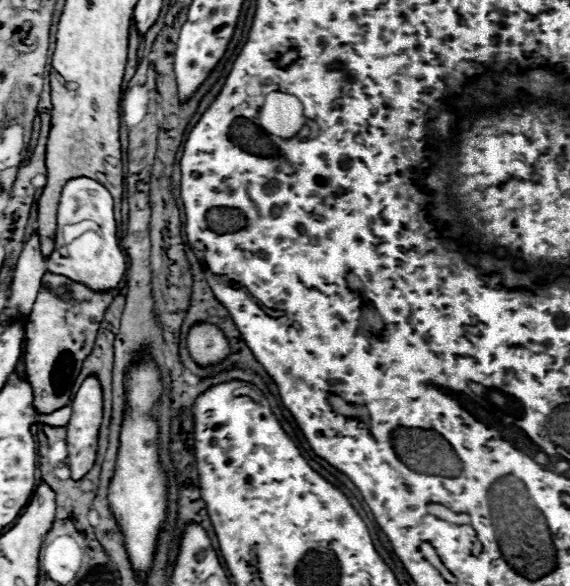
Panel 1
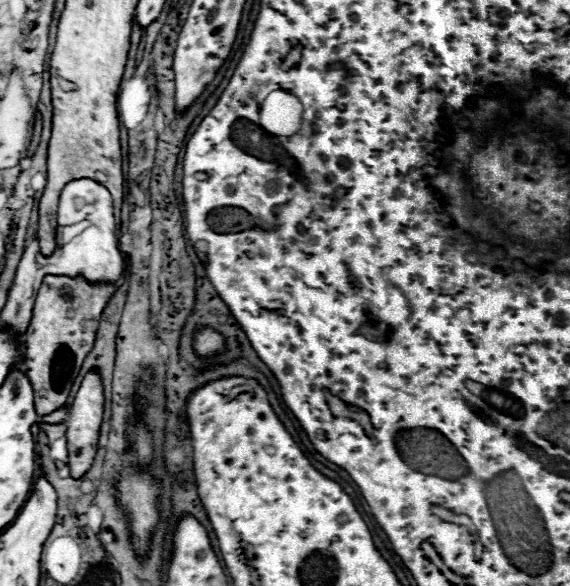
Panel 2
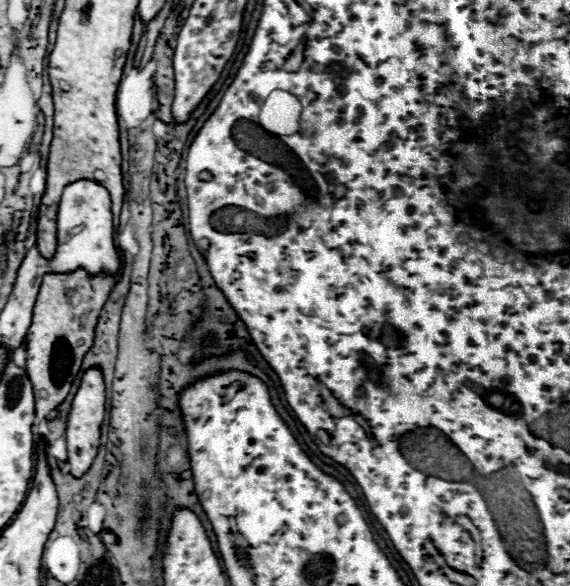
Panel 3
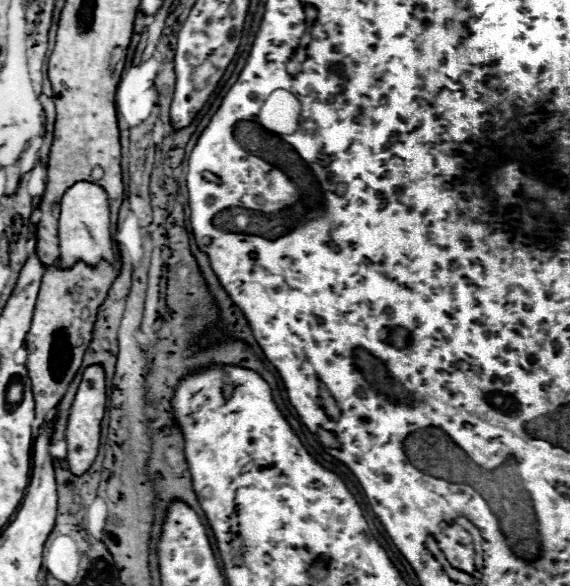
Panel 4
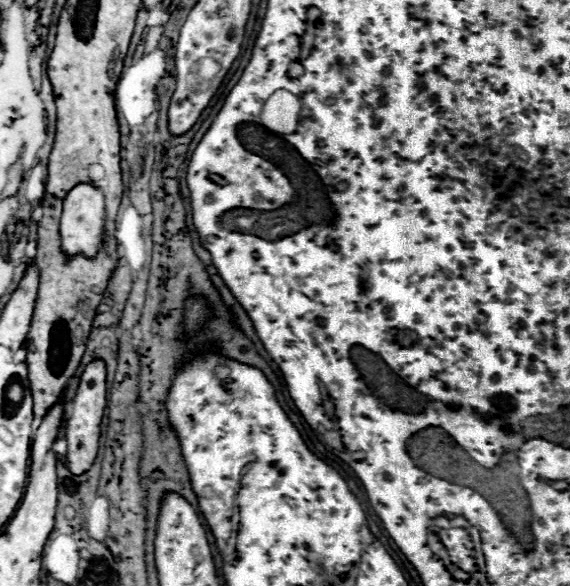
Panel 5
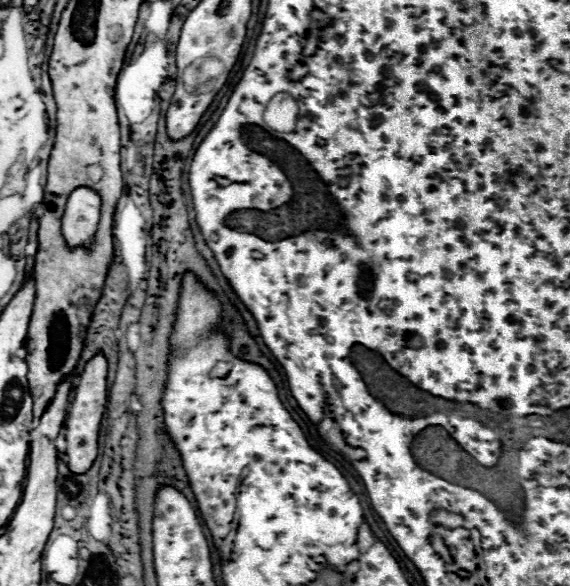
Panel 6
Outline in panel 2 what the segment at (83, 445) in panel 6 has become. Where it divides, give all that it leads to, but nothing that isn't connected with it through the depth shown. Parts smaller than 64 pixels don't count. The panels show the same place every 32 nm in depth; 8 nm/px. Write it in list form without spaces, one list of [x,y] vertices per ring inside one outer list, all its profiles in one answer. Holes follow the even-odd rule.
[[[88,372],[82,380],[80,390],[76,392],[76,398],[70,406],[70,418],[66,424],[66,440],[68,440],[68,466],[70,466],[70,476],[72,478],[82,478],[88,468],[92,468],[96,450],[98,450],[98,436],[100,436],[100,424],[104,416],[104,390],[102,390],[102,380],[96,372]]]

